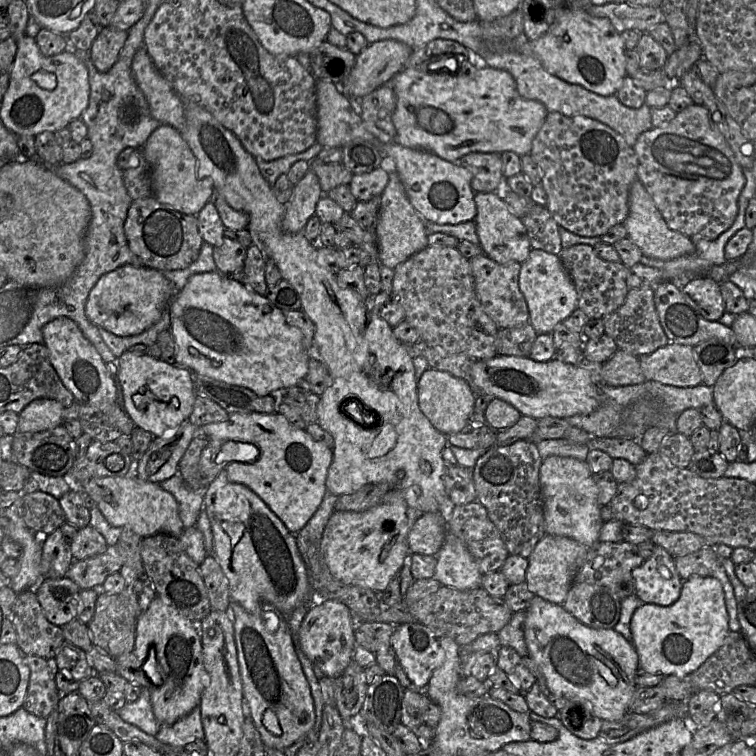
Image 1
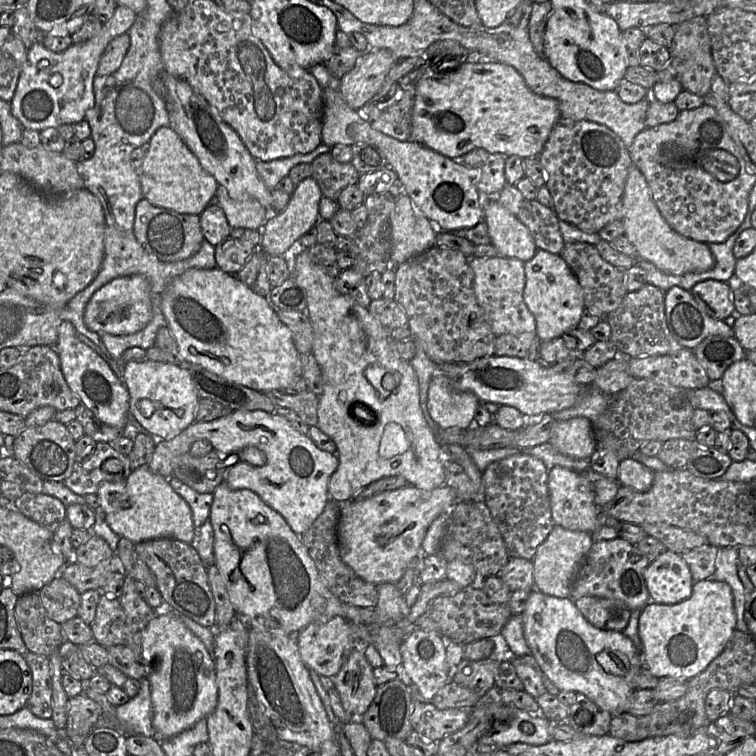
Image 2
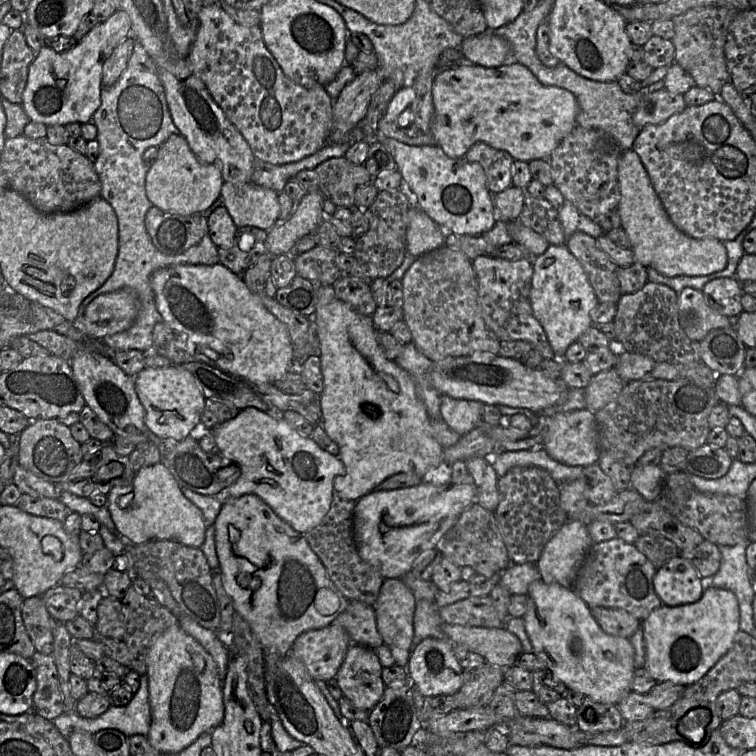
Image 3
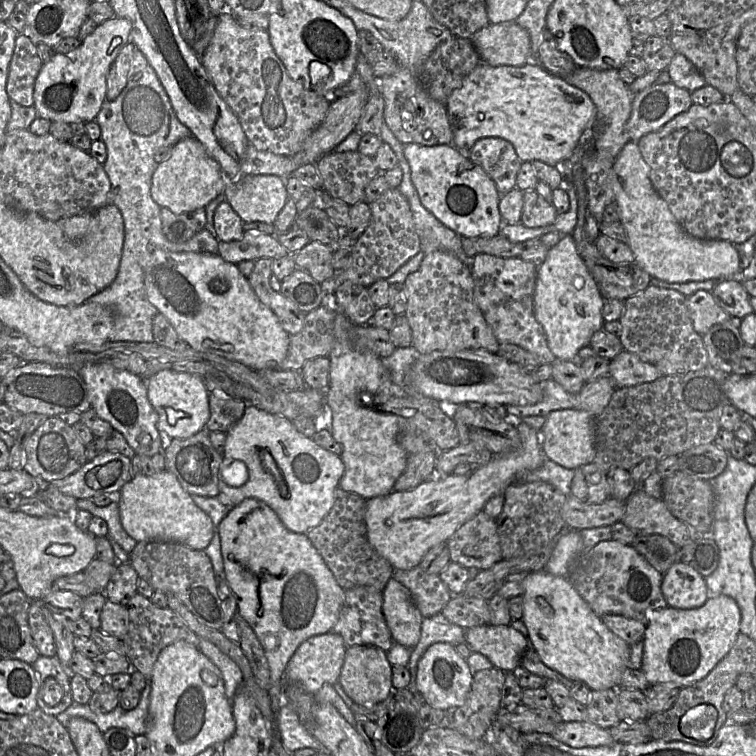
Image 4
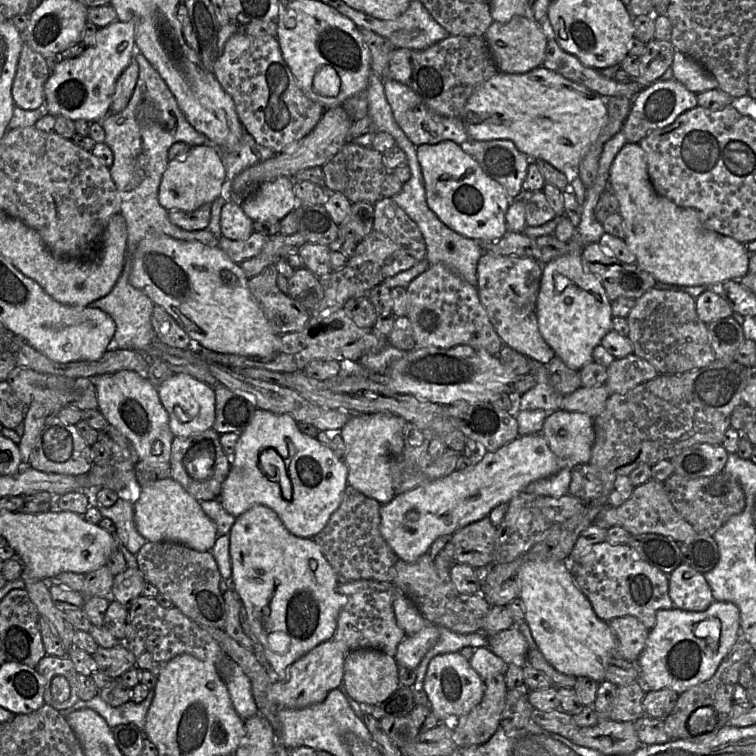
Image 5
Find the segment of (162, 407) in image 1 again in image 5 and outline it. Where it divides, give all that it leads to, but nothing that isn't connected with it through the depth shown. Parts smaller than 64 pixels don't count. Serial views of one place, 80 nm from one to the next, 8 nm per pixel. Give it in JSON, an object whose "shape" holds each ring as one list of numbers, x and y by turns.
{"shape":[[175,373,157,388,161,404,169,416,169,427,174,437,189,437,205,432,215,421,215,390,188,374]]}

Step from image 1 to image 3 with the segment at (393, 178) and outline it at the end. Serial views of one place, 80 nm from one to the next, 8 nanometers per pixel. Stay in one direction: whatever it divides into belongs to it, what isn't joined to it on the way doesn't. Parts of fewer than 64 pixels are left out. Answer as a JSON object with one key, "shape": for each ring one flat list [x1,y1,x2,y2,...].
{"shape":[[412,208,408,210,408,224,406,231,406,251,413,256,420,256,444,245,444,235,440,226,422,210]]}

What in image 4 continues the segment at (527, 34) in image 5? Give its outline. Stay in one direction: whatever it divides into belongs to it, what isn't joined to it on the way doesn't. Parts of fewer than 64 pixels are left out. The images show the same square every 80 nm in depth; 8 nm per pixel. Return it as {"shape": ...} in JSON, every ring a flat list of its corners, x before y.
{"shape":[[516,21,489,23,470,40,481,61,490,66,522,66,531,61,529,33]]}

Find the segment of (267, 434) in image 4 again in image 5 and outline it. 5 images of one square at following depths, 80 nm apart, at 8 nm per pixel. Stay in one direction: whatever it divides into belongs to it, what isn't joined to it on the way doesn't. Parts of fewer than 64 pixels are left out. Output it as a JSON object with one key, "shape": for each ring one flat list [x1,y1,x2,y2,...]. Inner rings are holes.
{"shape":[[256,409,251,422,239,435,238,441,237,441,236,446,235,446,235,452,234,452,234,455,231,459,229,476,228,476,228,479,225,479,225,481,222,485,222,490,221,490,221,493,219,496,219,501,221,502,223,508,228,513,232,514,235,517,240,516,241,514,243,514,245,511,247,511,248,509,250,509,254,505,267,506,276,512,276,514,279,516,279,518,283,522,285,528,290,533,292,533,293,535,295,535,297,537,313,538,315,535,320,533,325,528,325,526,327,525,332,514,338,509,338,507,341,503,341,500,342,500,343,492,348,485,348,483,347,483,348,468,347,468,347,465,345,464,345,462,342,459,338,458,333,453,333,451,331,449,324,446,322,443,318,442,316,439,311,438,309,436,303,434,302,432,300,432,297,424,298,423,292,417,290,417,287,414,274,414,274,413,266,411,266,410],[267,449,274,449,279,454,279,456,283,459,284,475,286,476,286,479,288,479,289,483,292,485,292,489,293,489,293,496,292,496,292,499,290,501,287,501,282,496,281,487,280,487,279,483,277,482,279,480,278,472,274,473,274,480,272,480,272,479,268,478,260,468,260,465,259,465,260,454,264,450,267,450]]}

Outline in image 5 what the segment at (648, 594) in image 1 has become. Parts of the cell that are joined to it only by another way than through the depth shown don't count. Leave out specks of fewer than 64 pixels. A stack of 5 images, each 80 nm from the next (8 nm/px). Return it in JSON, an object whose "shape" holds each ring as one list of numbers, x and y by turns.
{"shape":[[685,563,674,569,668,579,668,593,674,608,700,612,715,601,704,574]]}

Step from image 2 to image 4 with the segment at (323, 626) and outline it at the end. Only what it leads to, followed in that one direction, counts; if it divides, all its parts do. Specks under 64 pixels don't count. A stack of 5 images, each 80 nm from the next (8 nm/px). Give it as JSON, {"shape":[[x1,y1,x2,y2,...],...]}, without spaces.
{"shape":[[333,631,308,638,298,646,289,660,285,669,283,686,295,685,315,694,324,684,333,685,339,679,346,649,343,638]]}

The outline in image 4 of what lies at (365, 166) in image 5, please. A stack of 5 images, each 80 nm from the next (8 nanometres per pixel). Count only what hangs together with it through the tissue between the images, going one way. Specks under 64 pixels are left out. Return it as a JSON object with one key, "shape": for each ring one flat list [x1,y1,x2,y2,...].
{"shape":[[358,151,335,152,322,156,316,163,316,169,322,179,322,188,331,198,340,199,349,206,364,202,365,188,380,171,372,157]]}

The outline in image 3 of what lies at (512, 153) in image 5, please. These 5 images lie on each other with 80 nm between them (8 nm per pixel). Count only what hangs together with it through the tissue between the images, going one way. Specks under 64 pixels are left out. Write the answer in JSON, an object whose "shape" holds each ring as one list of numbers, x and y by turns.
{"shape":[[478,141,468,149,464,157,458,158,460,161,463,159,469,162,477,162,482,166,486,175,487,188,490,192,500,192,511,186,511,166,514,158,507,151,493,148,485,142]]}

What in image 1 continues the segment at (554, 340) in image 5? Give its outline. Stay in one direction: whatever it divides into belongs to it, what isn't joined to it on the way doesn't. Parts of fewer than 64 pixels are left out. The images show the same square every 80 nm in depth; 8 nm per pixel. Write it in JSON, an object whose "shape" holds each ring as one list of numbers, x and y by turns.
{"shape":[[532,248,527,259,521,263,519,288,528,305,530,323,538,334,551,333,556,324,563,322,574,310,578,308,577,292,569,273,563,266,558,255,548,253,544,250]]}

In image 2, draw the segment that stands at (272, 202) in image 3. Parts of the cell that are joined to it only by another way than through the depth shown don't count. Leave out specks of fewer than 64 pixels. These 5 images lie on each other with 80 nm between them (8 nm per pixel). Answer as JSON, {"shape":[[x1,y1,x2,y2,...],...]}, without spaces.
{"shape":[[221,185,218,186,215,197,218,198,218,205,223,209,231,228,263,229,270,218,270,213,277,212,268,210,256,199,234,200,229,196,227,189]]}

